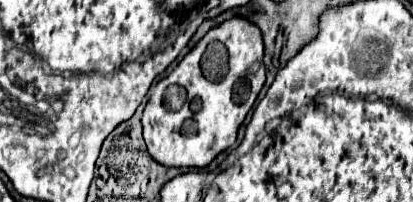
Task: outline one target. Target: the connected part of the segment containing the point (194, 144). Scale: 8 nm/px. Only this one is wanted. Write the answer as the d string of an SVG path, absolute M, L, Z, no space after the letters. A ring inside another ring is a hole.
M234 17L210 29L202 37L202 41L176 65L174 73L170 73L164 81L158 83L158 89L154 89L146 103L142 125L150 157L154 157L154 161L166 167L202 169L208 167L222 151L230 149L236 143L238 129L244 123L248 111L252 109L266 81L262 57L264 57L262 33L260 29L254 29L250 21ZM212 41L218 41L228 51L228 75L218 83L208 81L200 69L200 59ZM170 85L182 85L188 91L188 101L178 113L166 111L162 105L162 95Z

